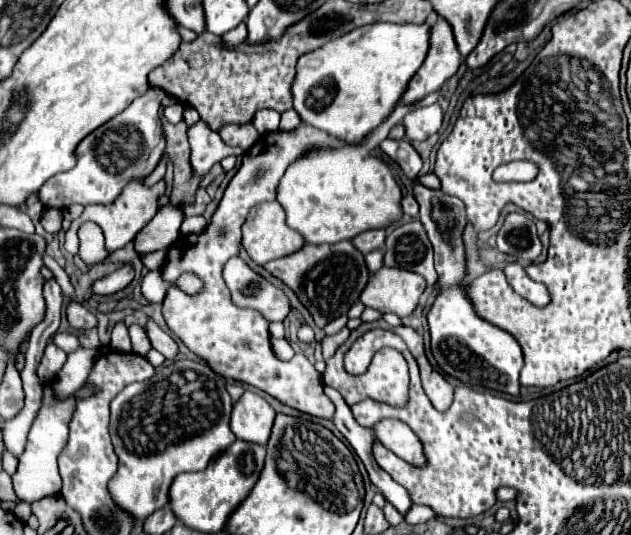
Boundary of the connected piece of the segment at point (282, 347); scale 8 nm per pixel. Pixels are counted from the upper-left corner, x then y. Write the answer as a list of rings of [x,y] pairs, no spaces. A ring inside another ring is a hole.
[[[271,338],[271,349],[273,349],[275,357],[281,361],[289,361],[295,355],[293,347],[285,338]]]

